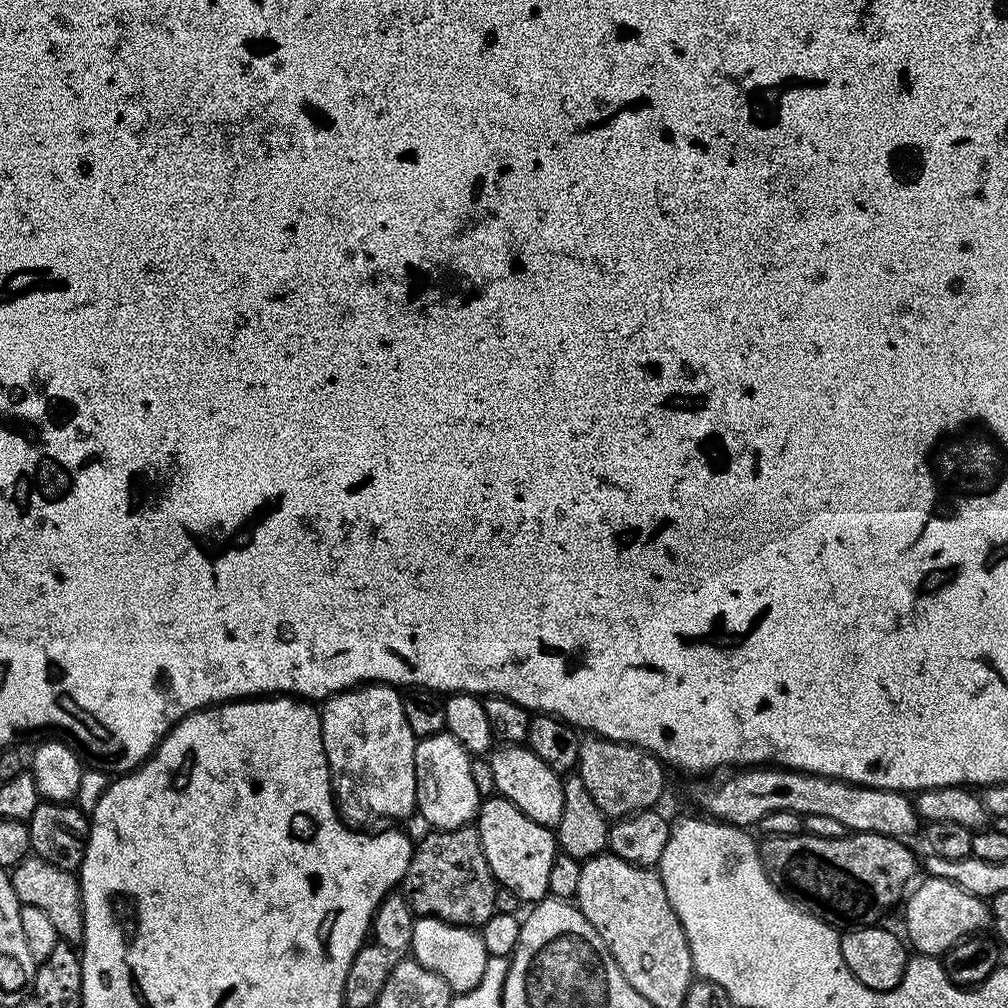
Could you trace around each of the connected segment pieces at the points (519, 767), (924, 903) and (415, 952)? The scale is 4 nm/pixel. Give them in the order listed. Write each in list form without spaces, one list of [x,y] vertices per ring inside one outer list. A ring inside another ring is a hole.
[[[526,746],[497,747],[491,753],[490,763],[493,768],[495,791],[514,802],[518,810],[526,814],[526,818],[547,828],[552,828],[560,821],[564,801],[561,773],[550,770],[550,766],[546,766],[546,762],[542,762],[542,758],[538,758],[538,754],[534,754]]]
[[[937,876],[924,878],[924,881],[918,884],[907,893],[902,904],[904,928],[908,931],[906,940],[912,948],[916,947],[917,953],[939,957],[953,948],[959,940],[989,927],[988,904],[981,897],[970,894],[962,890],[962,886]]]
[[[422,916],[416,920],[410,956],[426,966],[426,970],[434,970],[434,974],[438,974],[438,978],[442,978],[456,994],[469,992],[478,986],[478,982],[482,982],[489,957],[483,935],[475,927],[447,924],[437,916]]]

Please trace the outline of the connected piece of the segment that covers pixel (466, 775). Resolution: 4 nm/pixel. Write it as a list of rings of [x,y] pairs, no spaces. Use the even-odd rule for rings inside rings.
[[[447,730],[438,732],[433,736],[425,736],[417,739],[414,750],[414,766],[416,767],[416,806],[418,816],[436,830],[446,828],[463,828],[471,825],[477,819],[482,797],[474,786],[471,764],[473,757],[469,756],[467,750]]]

